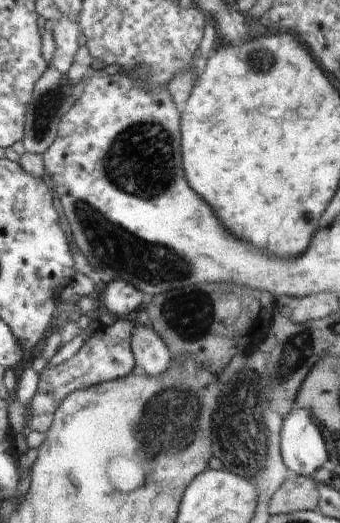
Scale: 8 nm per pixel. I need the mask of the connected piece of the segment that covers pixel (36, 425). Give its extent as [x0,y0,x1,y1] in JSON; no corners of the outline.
[28,320,137,434]

